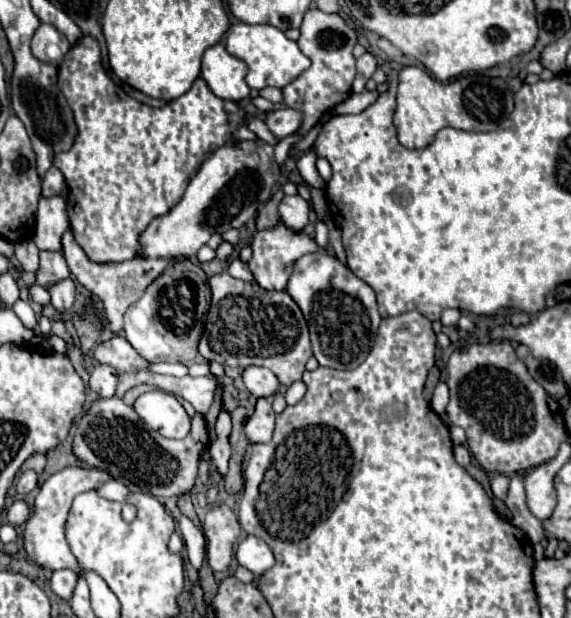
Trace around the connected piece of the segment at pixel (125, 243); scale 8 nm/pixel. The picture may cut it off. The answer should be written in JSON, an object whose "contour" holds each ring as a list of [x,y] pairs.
{"contour":[[[82,36],[64,56],[64,62],[58,68],[58,88],[68,100],[78,134],[68,152],[56,154],[54,166],[64,174],[70,188],[66,198],[70,230],[86,256],[98,264],[126,262],[138,256],[138,240],[146,226],[154,218],[166,216],[180,202],[202,162],[216,148],[230,144],[232,130],[244,124],[244,110],[238,106],[238,102],[214,96],[202,78],[198,78],[186,94],[172,100],[164,108],[150,108],[136,102],[104,72],[100,62],[100,46],[90,36]]]}

